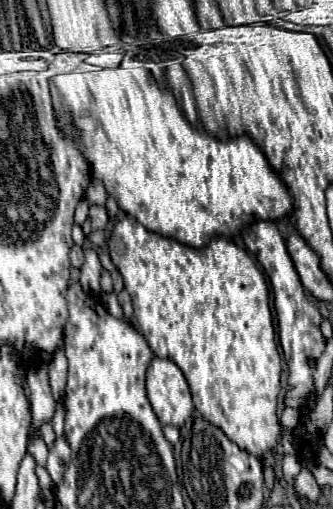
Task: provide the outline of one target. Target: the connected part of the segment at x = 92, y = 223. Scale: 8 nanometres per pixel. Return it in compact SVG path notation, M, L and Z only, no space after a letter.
M90 206L88 220L84 222L84 236L88 238L90 232L94 232L94 230L104 230L106 224L108 224L106 208L102 208L102 206Z

